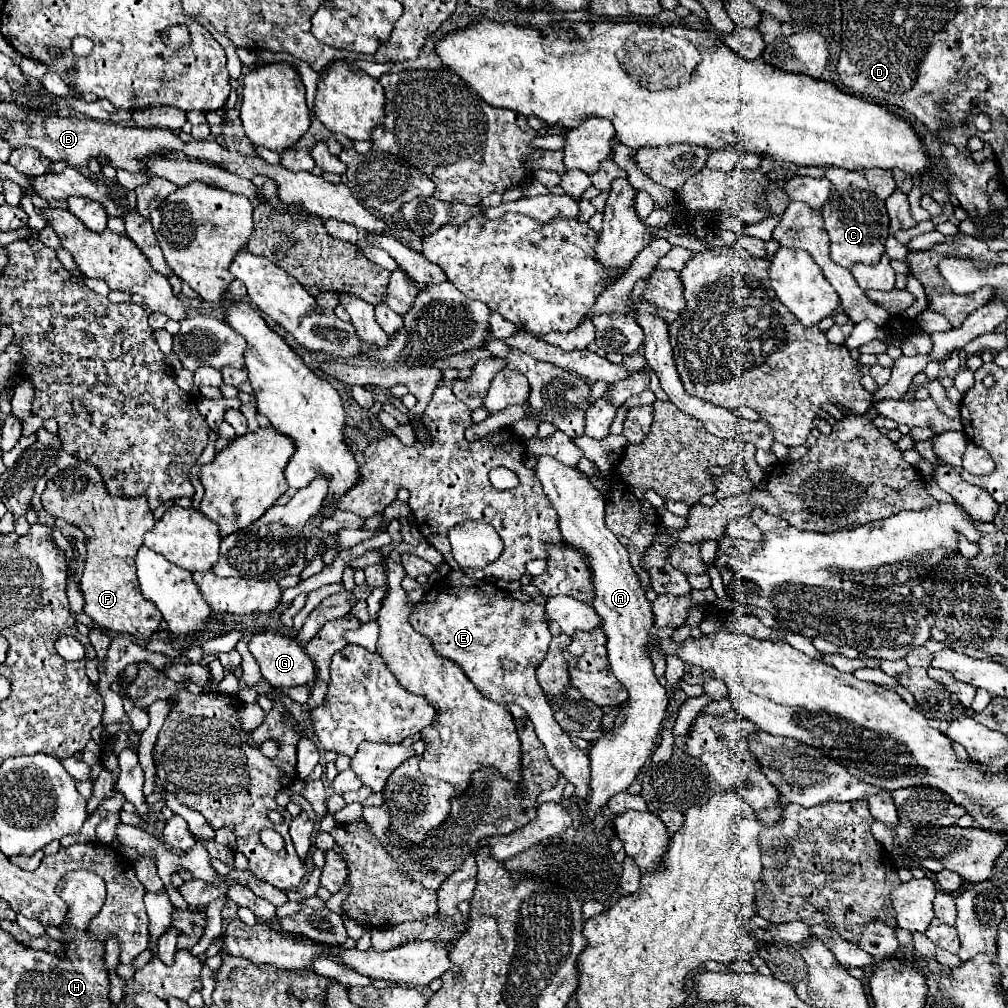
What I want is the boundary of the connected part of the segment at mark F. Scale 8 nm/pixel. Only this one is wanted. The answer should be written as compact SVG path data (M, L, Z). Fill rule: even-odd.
M79 462L71 468L59 470L53 480L47 482L41 494L43 508L61 518L85 534L85 568L79 578L85 596L85 614L95 620L95 624L109 632L131 634L137 640L147 640L159 630L161 614L147 602L139 590L135 574L135 554L143 546L143 536L153 528L155 520L147 506L147 498L115 498L107 494L105 482L101 480L95 466ZM105 510L105 514L103 514Z

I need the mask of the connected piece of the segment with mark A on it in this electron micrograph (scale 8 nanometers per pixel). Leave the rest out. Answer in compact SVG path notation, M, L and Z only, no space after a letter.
M539 456L535 474L557 510L565 542L585 556L585 562L591 570L591 582L595 586L593 608L597 614L601 614L603 632L607 636L607 660L611 664L611 672L629 690L629 700L621 704L611 734L601 736L589 750L591 794L585 802L585 814L589 820L593 820L597 812L607 806L611 796L625 792L639 776L641 766L653 752L655 736L659 734L667 712L667 694L665 688L657 682L653 662L649 658L649 630L653 626L653 610L651 602L645 598L639 576L629 562L627 548L605 526L605 498L591 486L589 478L551 456Z

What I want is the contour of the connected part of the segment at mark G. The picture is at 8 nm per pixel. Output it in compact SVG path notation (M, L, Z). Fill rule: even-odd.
M265 630L265 632L255 632L249 640L249 652L255 656L263 678L275 688L275 686L283 686L283 688L291 688L291 686L301 686L301 684L309 684L315 680L315 666L313 660L301 650L301 646L297 644L295 638L285 636L281 632L275 630Z

